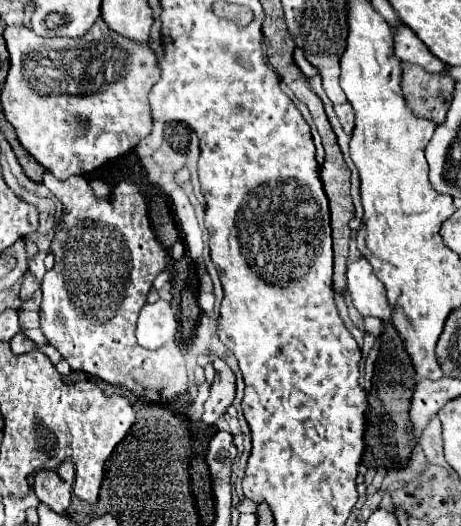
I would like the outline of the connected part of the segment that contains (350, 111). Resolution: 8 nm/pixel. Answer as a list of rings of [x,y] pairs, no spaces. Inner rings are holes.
[[[340,104],[340,106],[334,106],[336,110],[336,116],[344,128],[346,134],[352,134],[354,130],[354,108],[350,104]]]

